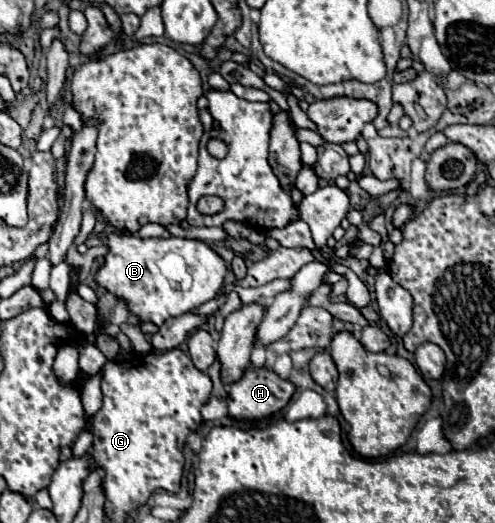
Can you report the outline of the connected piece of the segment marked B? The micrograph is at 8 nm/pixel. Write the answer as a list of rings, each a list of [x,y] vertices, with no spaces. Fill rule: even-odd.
[[[111,233],[107,239],[109,253],[105,255],[105,265],[97,273],[97,283],[103,285],[109,293],[125,299],[129,303],[129,309],[135,317],[143,317],[143,321],[153,321],[155,325],[163,325],[163,321],[171,317],[179,317],[197,305],[213,299],[217,291],[223,287],[225,277],[225,261],[205,243],[199,239],[181,239],[181,237],[167,237],[163,239],[165,245],[161,245],[161,239],[155,241],[155,247],[145,247],[145,241],[129,235],[123,237],[121,233]],[[165,253],[177,253],[185,259],[189,283],[179,285],[179,281],[165,277],[161,269],[157,267],[157,261],[165,257]]]

